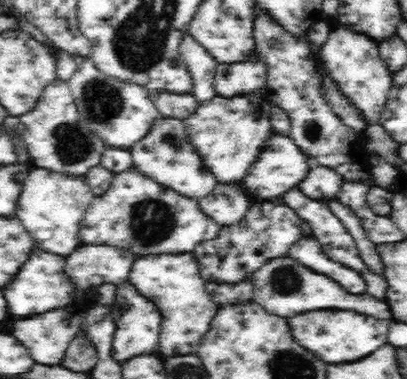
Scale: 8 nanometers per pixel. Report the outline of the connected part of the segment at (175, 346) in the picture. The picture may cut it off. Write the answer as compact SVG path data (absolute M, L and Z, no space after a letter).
M160 253L142 256L142 259L134 262L134 273L130 273L130 281L136 285L138 292L156 304L161 315L157 351L164 358L196 354L219 309L219 305L212 301L204 289L204 278L200 275L201 267L196 255Z

